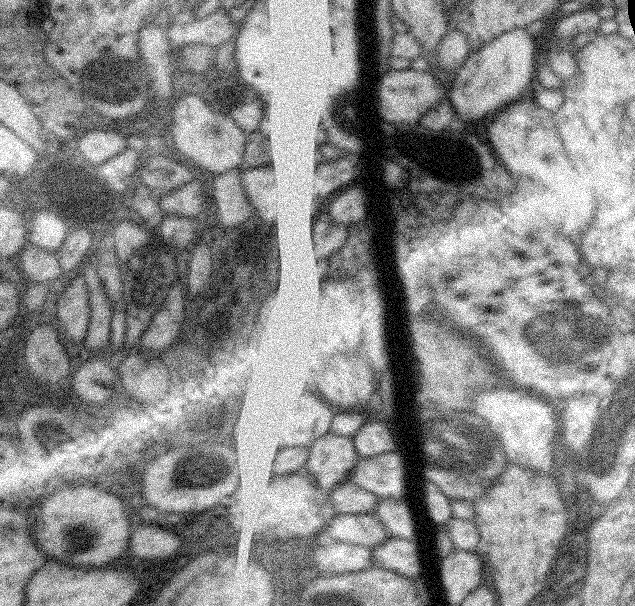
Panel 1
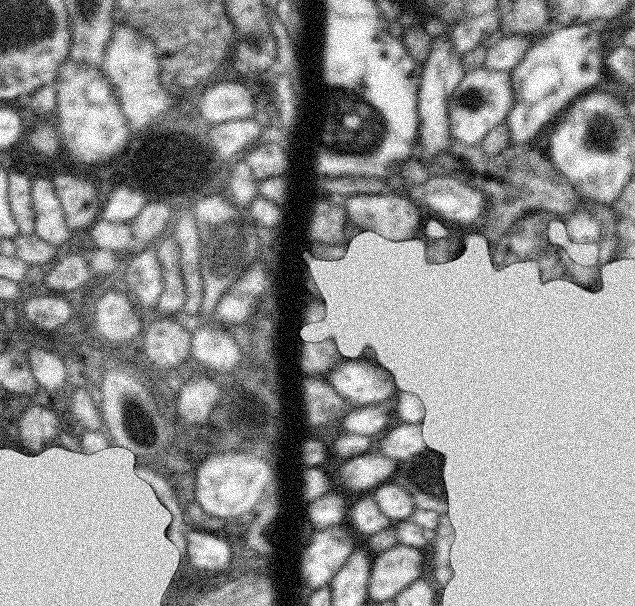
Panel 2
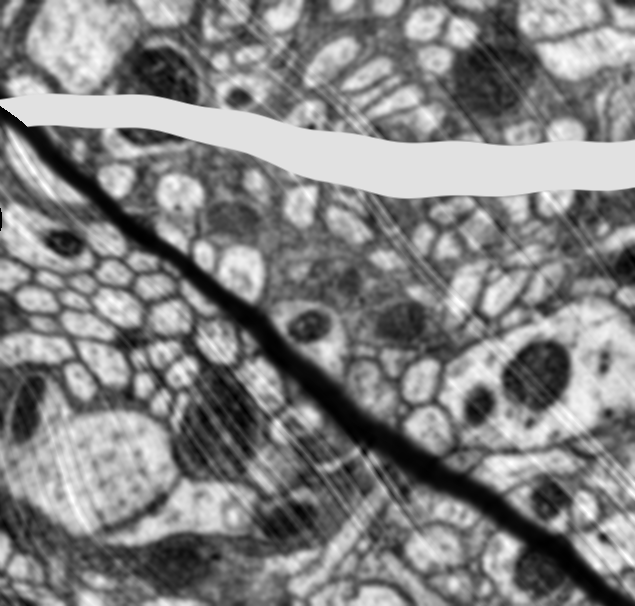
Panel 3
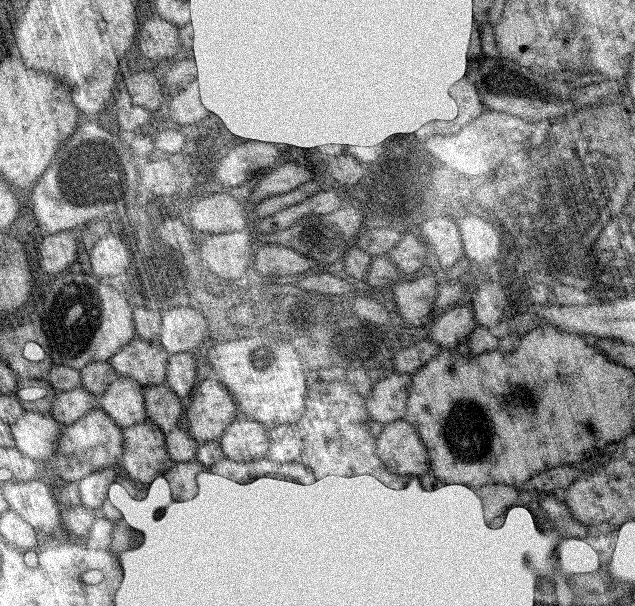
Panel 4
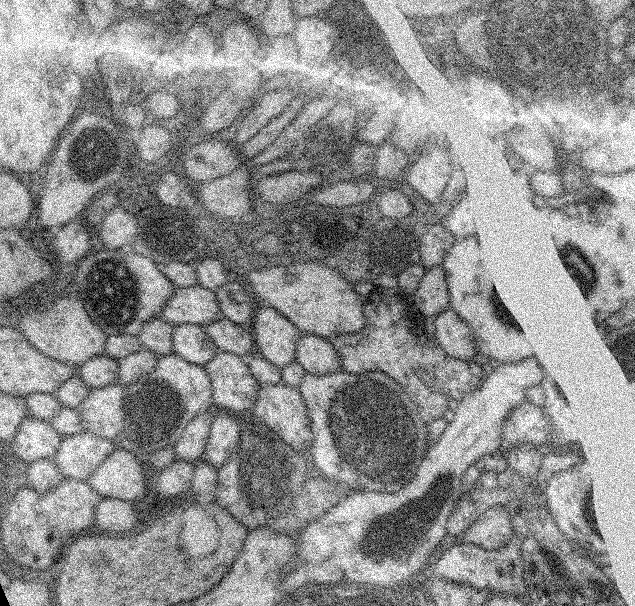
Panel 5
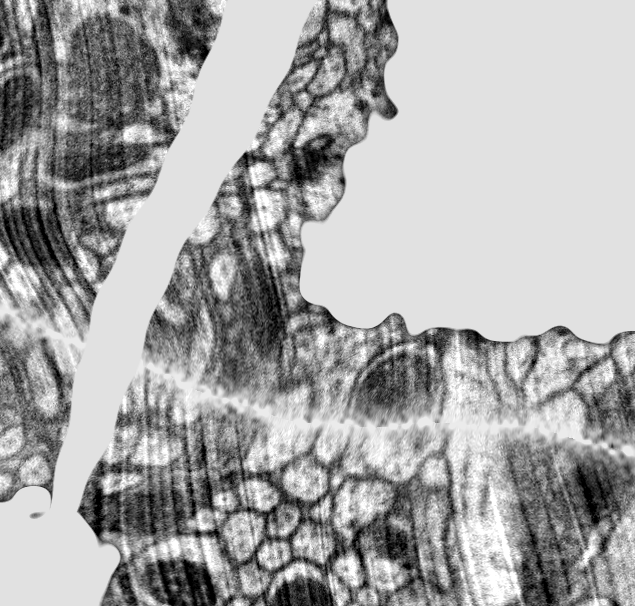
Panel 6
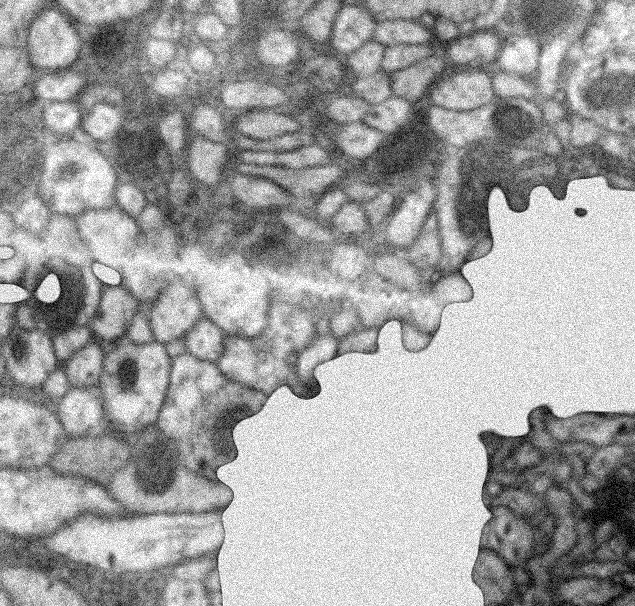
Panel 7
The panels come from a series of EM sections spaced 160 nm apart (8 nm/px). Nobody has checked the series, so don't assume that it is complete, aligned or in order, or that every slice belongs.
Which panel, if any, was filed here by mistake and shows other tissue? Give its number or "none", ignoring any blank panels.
none

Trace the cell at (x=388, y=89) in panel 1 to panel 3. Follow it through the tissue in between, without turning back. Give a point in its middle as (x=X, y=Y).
(x=539, y=509)

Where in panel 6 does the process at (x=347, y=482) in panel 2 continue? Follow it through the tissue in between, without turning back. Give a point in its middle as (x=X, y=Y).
(x=316, y=543)

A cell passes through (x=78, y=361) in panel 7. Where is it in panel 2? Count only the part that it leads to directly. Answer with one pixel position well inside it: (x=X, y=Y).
(x=396, y=504)

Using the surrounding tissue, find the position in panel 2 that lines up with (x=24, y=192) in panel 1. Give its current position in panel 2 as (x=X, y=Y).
(x=99, y=153)

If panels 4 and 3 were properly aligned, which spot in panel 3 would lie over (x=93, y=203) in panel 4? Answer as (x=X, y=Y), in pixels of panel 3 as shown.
(x=152, y=143)

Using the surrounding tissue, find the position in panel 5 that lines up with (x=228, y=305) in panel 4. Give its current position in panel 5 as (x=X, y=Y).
(x=258, y=235)

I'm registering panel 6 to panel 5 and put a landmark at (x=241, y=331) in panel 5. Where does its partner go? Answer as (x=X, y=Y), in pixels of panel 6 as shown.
(x=285, y=499)

